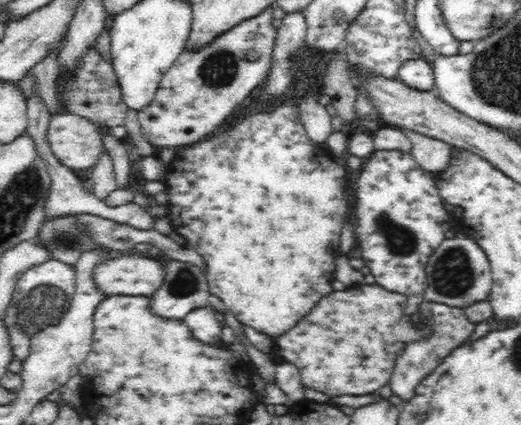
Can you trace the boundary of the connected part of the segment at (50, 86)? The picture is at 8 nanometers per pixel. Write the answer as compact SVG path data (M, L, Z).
M65 36L61 38L61 42L59 42L59 46L55 50L51 50L43 60L40 60L32 68L38 80L39 97L41 97L41 101L45 103L47 111L51 114L61 112L61 104L58 104L60 101L59 91L56 90L57 75L59 72L56 56L64 43L64 38Z

